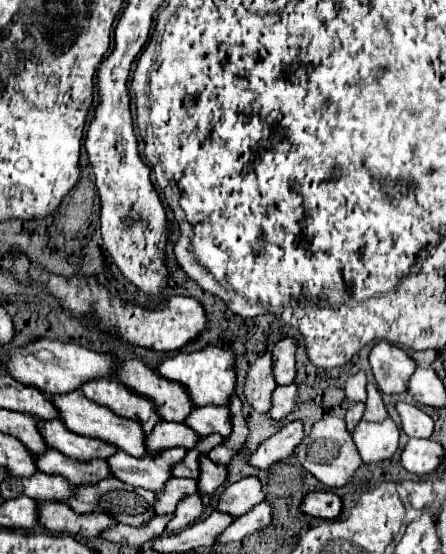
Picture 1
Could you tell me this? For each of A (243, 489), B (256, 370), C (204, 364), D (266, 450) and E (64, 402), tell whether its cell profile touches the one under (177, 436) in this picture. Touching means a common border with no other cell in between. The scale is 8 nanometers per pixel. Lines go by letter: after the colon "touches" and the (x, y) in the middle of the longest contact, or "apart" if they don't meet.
A: apart
B: apart
C: apart
D: apart
E: touches (149, 447)

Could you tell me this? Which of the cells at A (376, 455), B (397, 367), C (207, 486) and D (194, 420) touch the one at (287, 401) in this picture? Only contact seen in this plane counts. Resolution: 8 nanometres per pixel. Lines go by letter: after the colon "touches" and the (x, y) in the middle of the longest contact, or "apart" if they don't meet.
A: apart
B: apart
C: apart
D: apart

